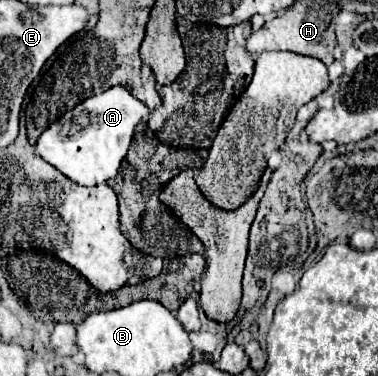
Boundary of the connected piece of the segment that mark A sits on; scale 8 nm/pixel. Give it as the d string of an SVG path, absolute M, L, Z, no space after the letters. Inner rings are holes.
M112 86L102 94L80 102L58 122L52 122L36 142L36 154L80 186L94 186L116 178L136 124L148 116L146 104L134 98L124 86Z

